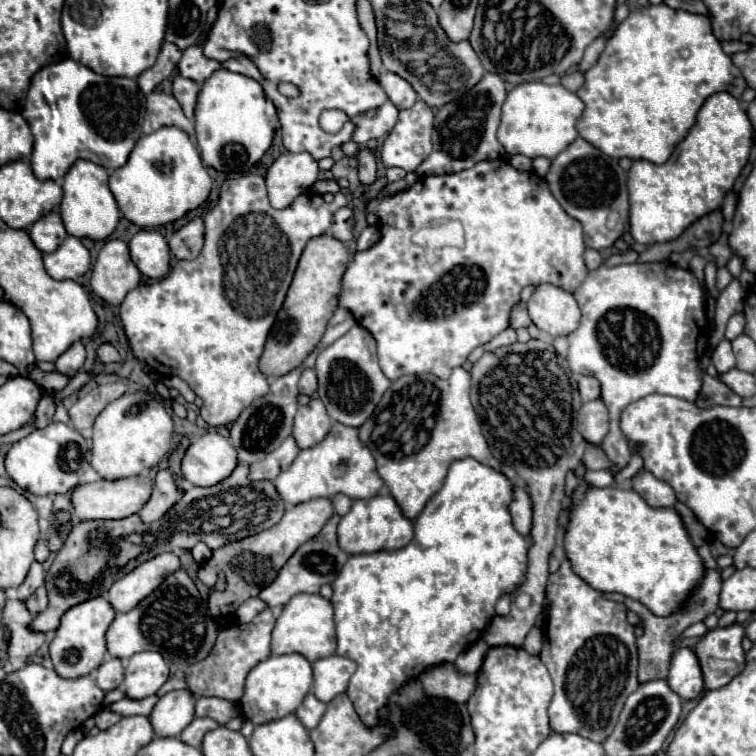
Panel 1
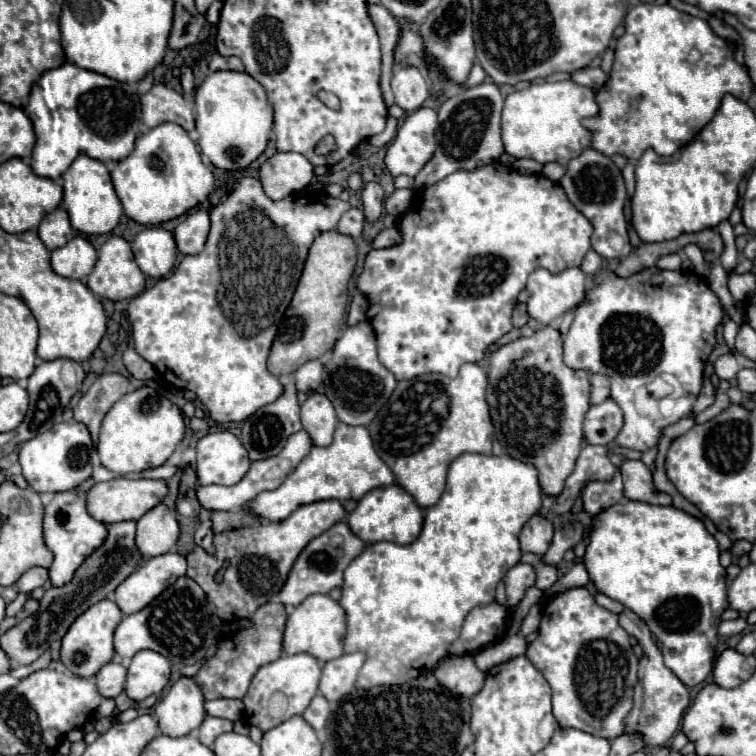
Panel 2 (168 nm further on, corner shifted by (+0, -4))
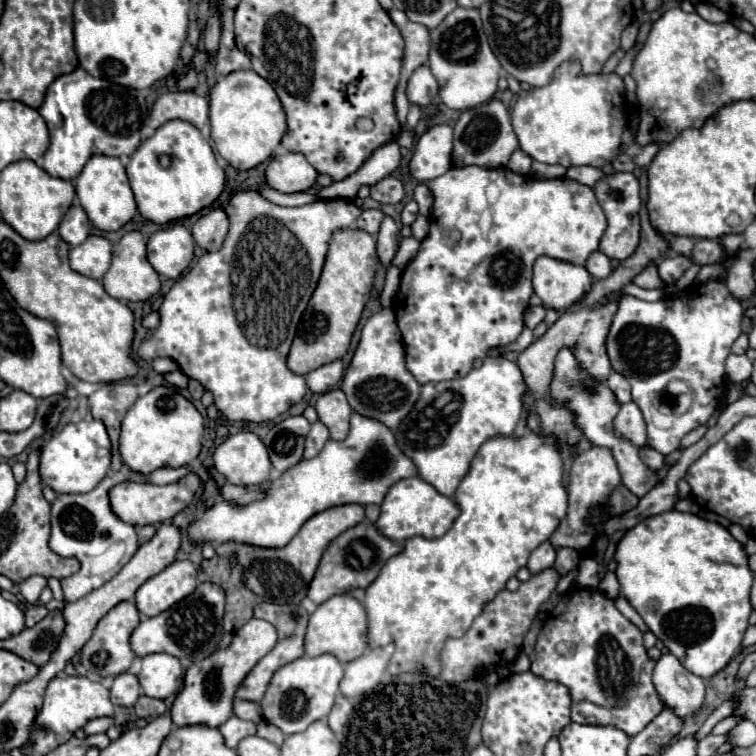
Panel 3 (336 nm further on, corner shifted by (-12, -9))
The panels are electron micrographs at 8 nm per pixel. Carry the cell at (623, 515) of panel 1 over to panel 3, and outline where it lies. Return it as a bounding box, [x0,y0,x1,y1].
[614,511,754,679]

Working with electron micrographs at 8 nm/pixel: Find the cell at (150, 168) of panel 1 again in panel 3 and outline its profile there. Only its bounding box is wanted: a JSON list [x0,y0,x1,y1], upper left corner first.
[126,121,224,225]

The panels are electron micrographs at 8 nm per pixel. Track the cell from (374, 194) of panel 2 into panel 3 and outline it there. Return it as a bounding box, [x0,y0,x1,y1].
[376,217,400,269]

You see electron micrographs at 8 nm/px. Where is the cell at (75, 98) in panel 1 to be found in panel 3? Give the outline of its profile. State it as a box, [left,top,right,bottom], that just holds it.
[40,67,146,179]

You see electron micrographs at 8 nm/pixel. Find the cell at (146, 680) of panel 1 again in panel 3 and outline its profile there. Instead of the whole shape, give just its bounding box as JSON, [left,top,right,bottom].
[138,653,182,699]

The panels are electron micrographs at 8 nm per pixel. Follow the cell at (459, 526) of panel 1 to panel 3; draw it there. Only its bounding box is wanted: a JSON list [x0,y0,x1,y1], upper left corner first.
[364,431,568,675]

